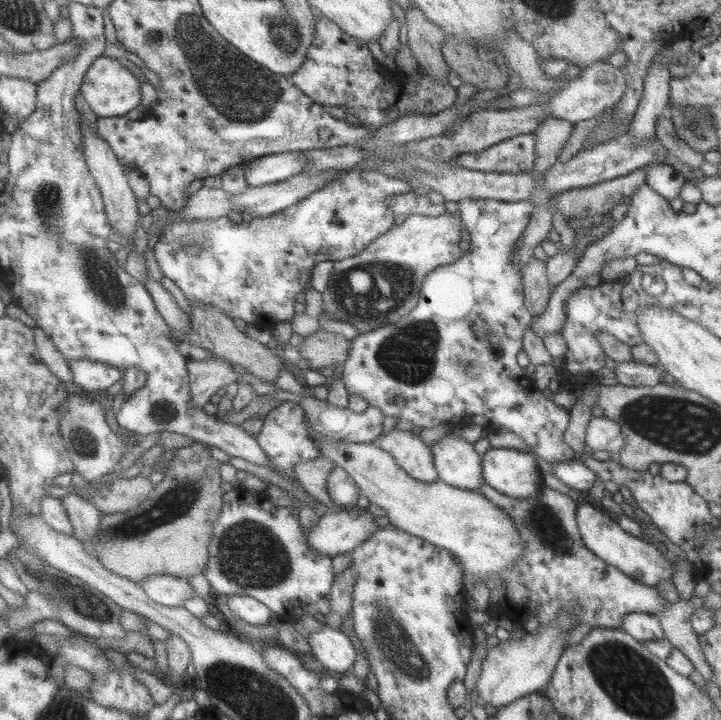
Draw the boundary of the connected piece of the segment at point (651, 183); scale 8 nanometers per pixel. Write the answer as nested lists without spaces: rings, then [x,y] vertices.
[[[651,165],[649,172],[646,174],[646,184],[654,192],[657,192],[658,196],[665,198],[667,202],[673,198],[678,197],[680,194],[680,189],[684,186],[686,182],[685,178],[675,171],[669,165]]]

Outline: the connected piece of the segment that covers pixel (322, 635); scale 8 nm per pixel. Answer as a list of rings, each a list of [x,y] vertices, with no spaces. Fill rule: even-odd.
[[[322,625],[307,636],[314,657],[321,662],[324,671],[338,676],[350,674],[357,663],[358,653],[349,635],[341,628]]]

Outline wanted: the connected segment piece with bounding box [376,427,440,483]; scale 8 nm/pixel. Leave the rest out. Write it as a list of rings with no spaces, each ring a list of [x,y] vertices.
[[[394,428],[383,432],[376,442],[390,452],[395,460],[413,477],[426,483],[440,478],[432,446],[427,446],[419,434]]]

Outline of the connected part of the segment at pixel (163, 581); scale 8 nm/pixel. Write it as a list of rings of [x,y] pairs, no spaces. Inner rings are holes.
[[[154,575],[145,579],[140,586],[146,596],[158,604],[178,608],[185,600],[197,597],[189,579],[170,575]]]

